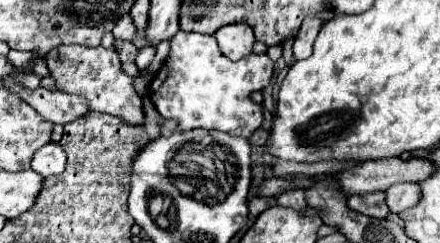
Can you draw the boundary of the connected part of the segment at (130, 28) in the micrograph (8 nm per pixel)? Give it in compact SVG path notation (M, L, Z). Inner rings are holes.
M122 16L122 20L118 20L118 24L116 24L116 28L114 28L112 34L114 34L114 38L132 40L134 32L136 32L136 28L134 28L134 24L130 22L130 18L128 18L128 16Z

